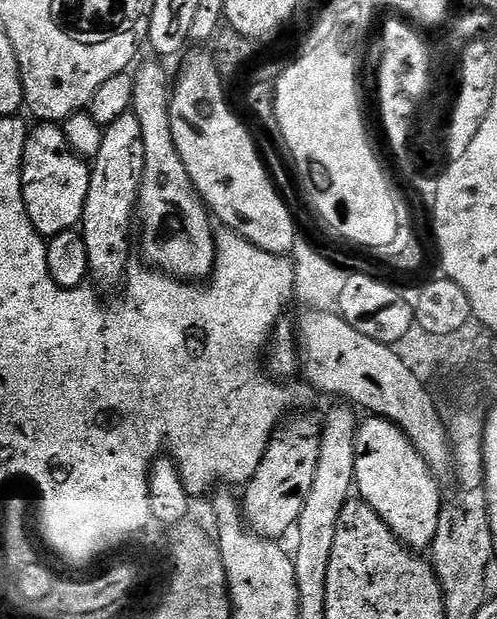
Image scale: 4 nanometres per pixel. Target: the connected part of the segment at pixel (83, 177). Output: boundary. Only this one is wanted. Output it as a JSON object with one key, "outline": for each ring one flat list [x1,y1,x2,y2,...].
{"outline":[[40,122,28,131,26,148,22,156,22,196,30,224,44,239,58,236,58,232,74,230,80,226,86,204,86,192,90,192,92,171,85,159,79,158,66,144,63,129,54,122]]}

